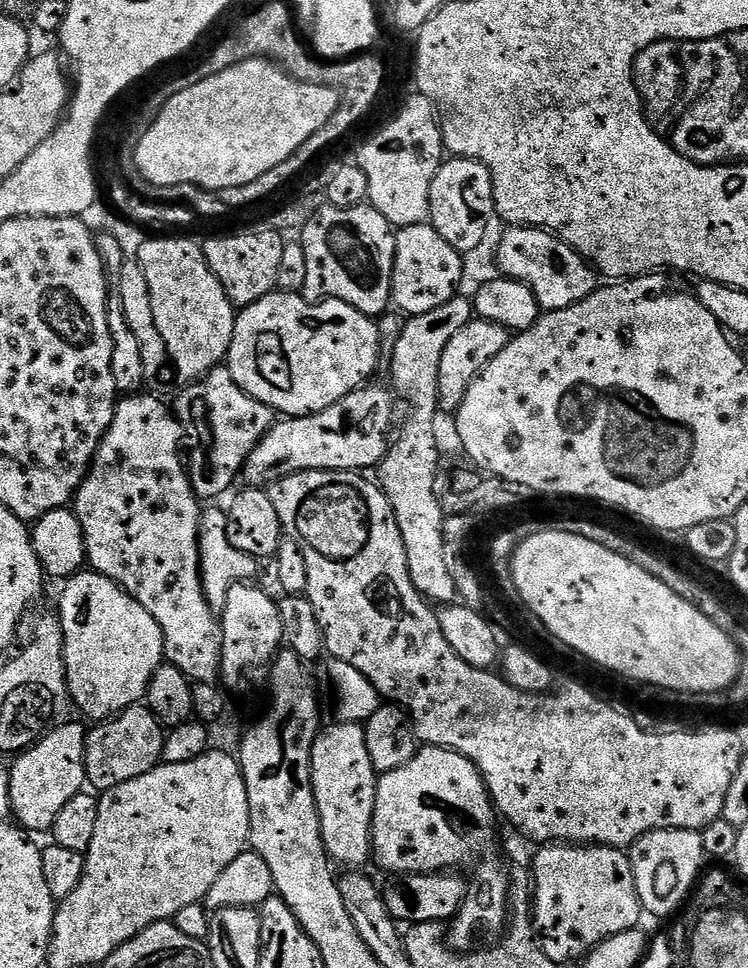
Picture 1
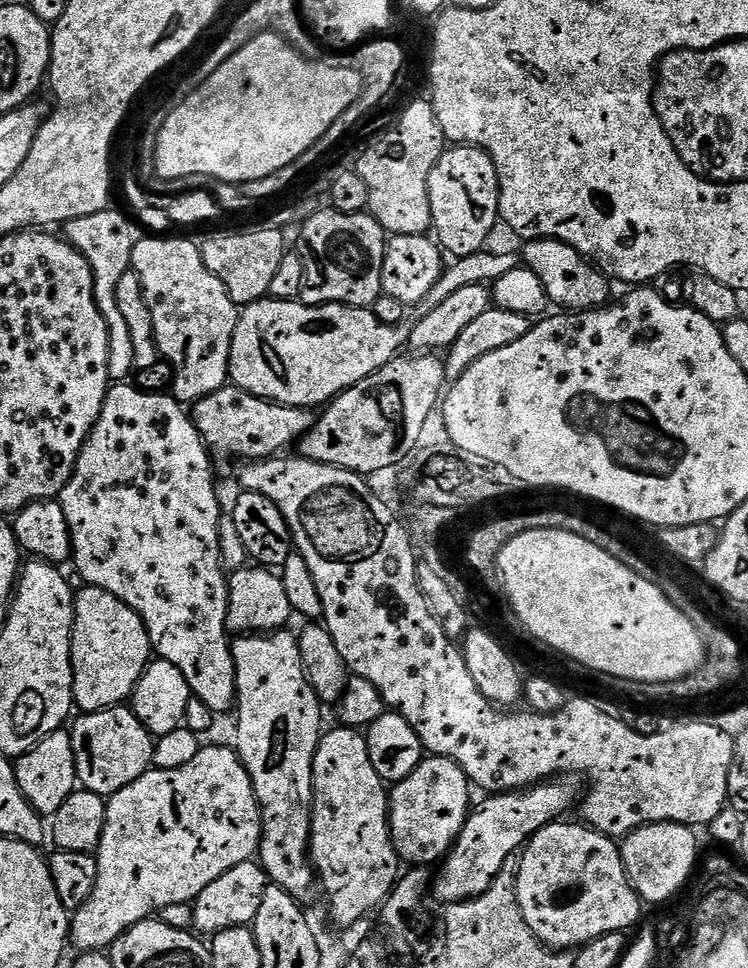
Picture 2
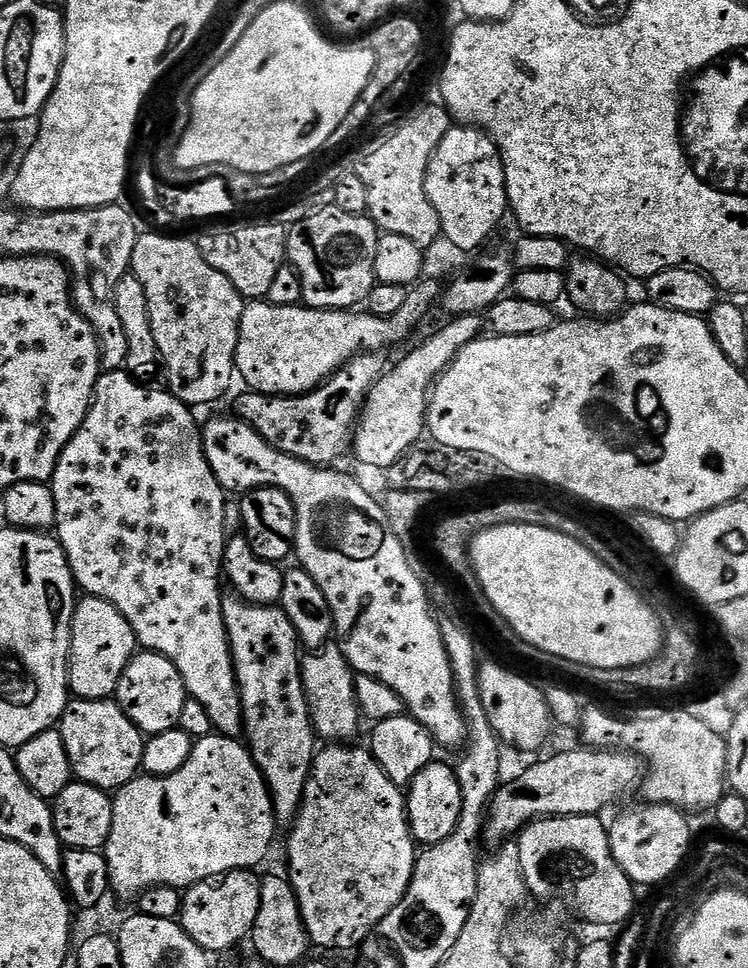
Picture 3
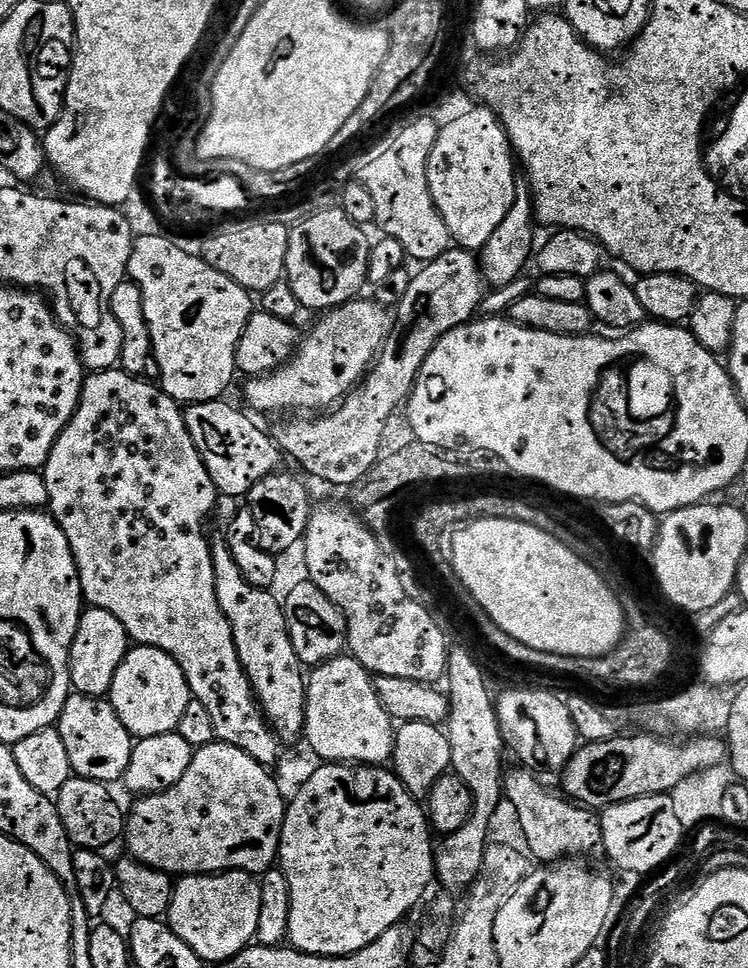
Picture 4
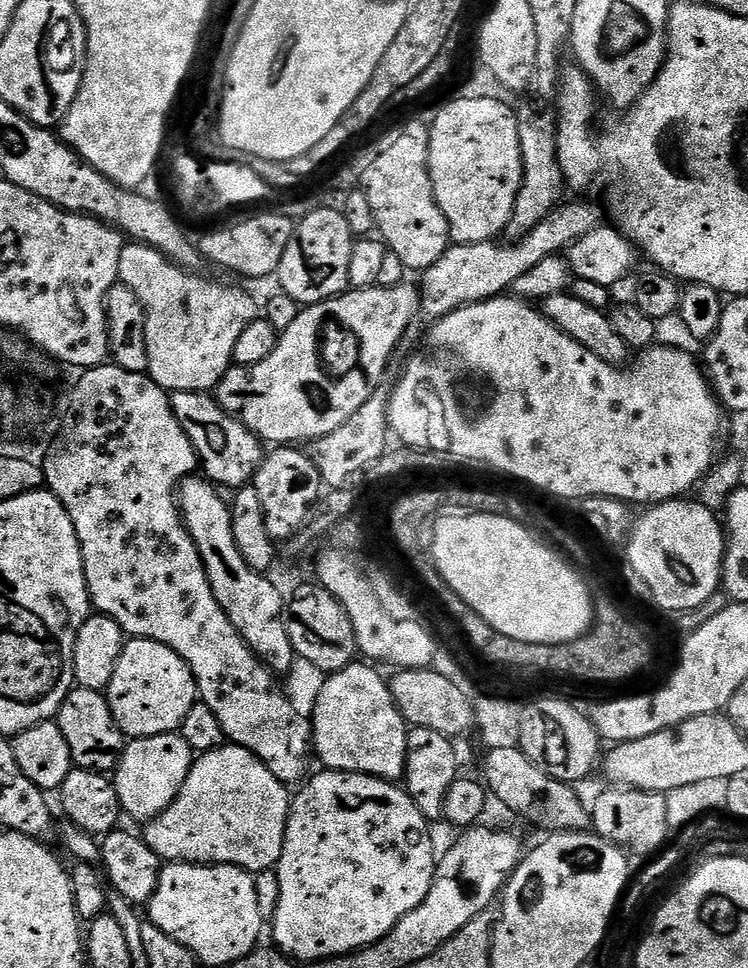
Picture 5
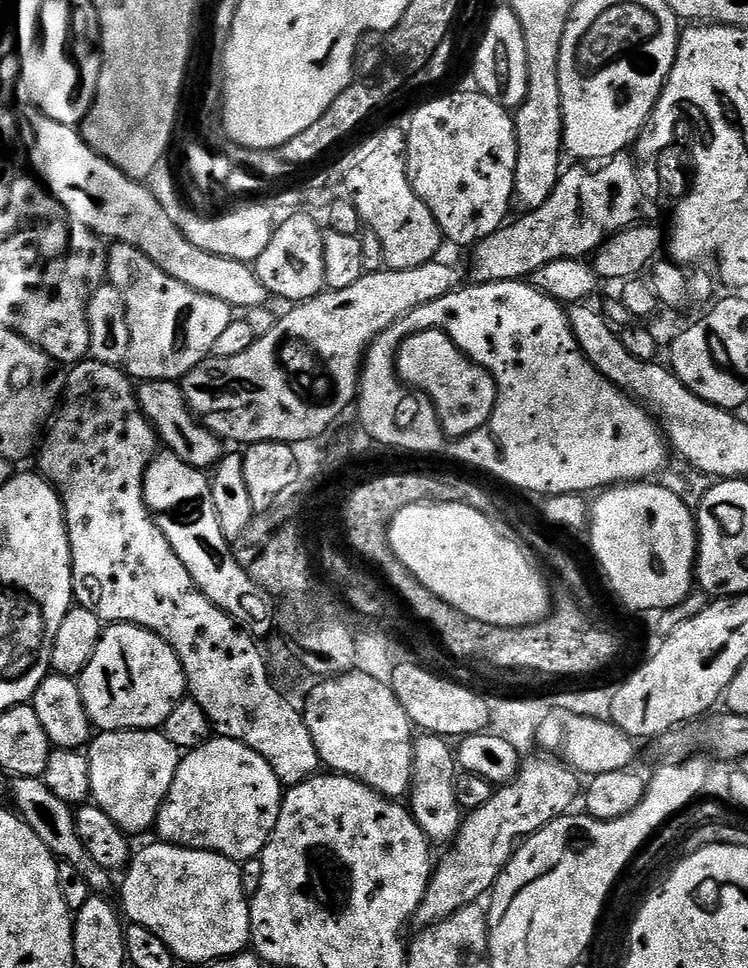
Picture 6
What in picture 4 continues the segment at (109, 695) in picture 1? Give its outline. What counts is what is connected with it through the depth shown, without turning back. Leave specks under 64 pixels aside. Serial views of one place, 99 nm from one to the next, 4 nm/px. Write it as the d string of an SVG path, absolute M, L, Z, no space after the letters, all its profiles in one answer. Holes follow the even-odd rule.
M85 607L80 614L78 630L70 650L70 678L72 687L79 695L104 698L112 691L114 674L122 666L130 647L128 631L110 614L101 608Z

